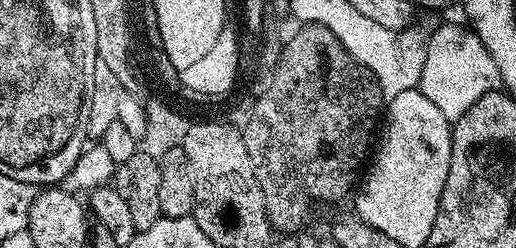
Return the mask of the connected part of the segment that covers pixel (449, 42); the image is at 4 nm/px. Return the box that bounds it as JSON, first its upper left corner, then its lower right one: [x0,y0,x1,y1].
[417,23,500,121]

